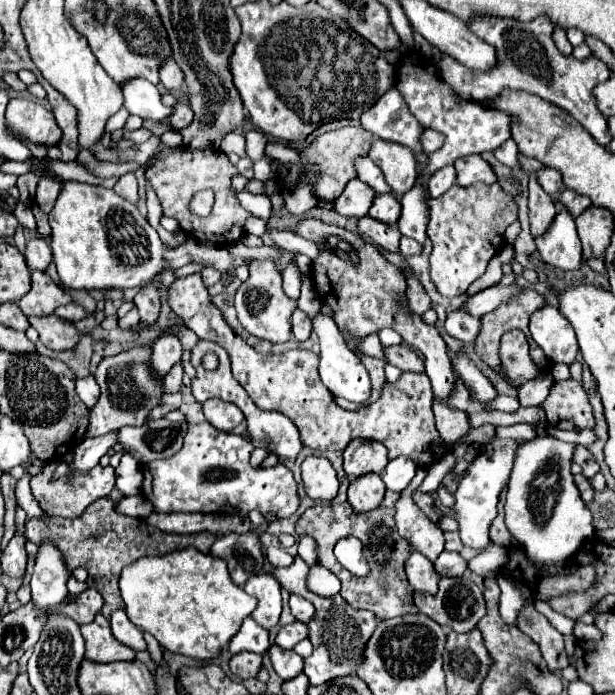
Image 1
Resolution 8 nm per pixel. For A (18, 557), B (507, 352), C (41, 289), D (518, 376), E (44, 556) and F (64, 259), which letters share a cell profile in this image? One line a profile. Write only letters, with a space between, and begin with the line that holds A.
A
B D
C
E
F

